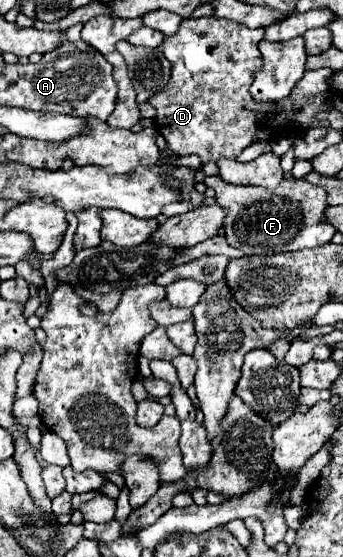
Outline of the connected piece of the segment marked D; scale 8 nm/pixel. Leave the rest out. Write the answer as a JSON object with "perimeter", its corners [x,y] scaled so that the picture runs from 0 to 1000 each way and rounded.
{"perimeter":[[[592,29],[592,32],[539,32],[522,43],[522,54],[499,65],[481,65],[464,90],[499,111],[499,144],[487,154],[434,176],[434,187],[458,197],[452,226],[475,241],[493,269],[510,276],[545,280],[574,276],[592,294],[609,287],[633,291],[644,280],[685,284],[697,280],[738,251],[738,219],[749,205],[714,197],[708,187],[732,180],[726,154],[738,147],[738,129],[761,118],[761,93],[752,79],[773,61],[770,50],[720,50],[679,36]]]}

